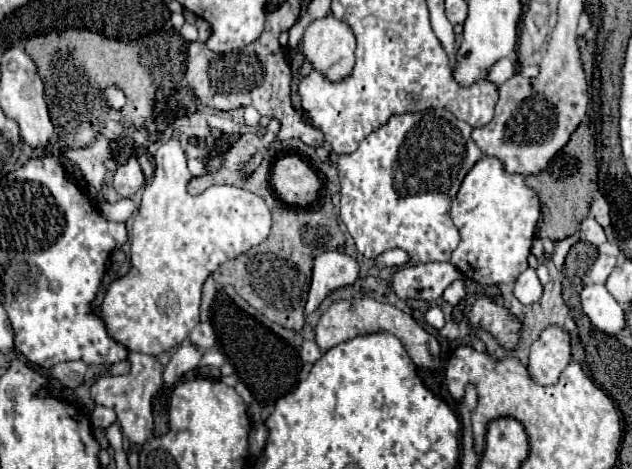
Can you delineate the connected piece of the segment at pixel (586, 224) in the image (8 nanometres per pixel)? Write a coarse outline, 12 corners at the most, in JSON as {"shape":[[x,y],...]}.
{"shape":[[591,215],[581,223],[581,239],[593,245],[607,241]]}

